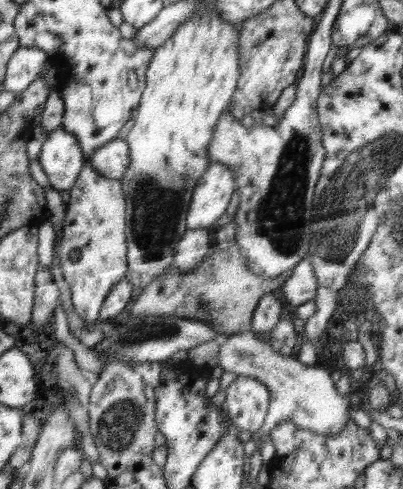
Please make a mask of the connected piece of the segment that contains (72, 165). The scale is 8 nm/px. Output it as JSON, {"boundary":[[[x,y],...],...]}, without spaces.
{"boundary":[[[59,127],[43,142],[38,161],[53,189],[71,191],[85,164],[85,156],[77,136]]]}

